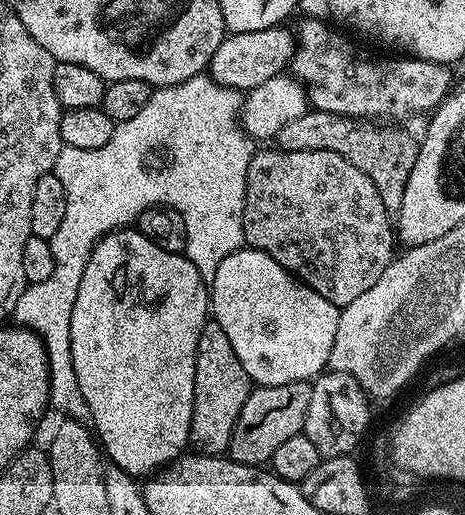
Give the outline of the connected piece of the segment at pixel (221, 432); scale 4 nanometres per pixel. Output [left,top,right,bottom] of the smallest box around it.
[190,318,252,456]

